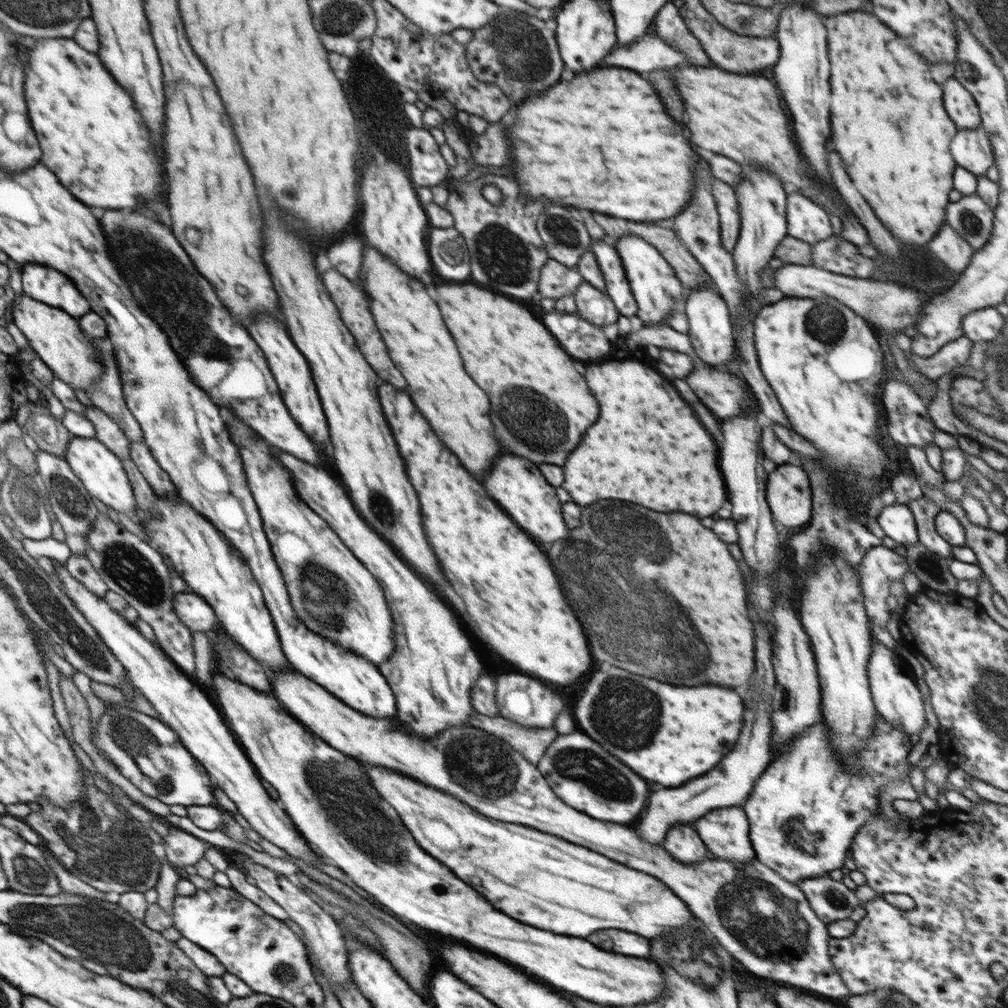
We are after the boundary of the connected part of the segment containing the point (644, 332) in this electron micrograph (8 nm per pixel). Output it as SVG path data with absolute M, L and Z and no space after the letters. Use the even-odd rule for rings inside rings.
M644 323L640 330L632 332L628 336L628 346L640 346L641 344L652 344L658 348L683 352L693 359L697 356L691 345L690 337L670 328L668 325L656 326Z

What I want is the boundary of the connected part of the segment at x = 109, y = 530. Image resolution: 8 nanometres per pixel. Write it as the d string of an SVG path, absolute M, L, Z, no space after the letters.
M98 511L96 520L88 533L87 558L94 570L110 590L125 598L126 603L137 611L142 621L146 621L156 635L156 644L169 659L185 674L194 674L196 657L191 630L178 619L174 611L174 591L170 586L171 572L165 558L138 536L128 532L123 525L116 523Z

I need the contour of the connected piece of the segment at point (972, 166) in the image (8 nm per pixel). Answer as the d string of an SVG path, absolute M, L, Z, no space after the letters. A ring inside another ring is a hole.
M982 127L957 131L950 150L956 164L977 177L985 176L994 163L993 148Z

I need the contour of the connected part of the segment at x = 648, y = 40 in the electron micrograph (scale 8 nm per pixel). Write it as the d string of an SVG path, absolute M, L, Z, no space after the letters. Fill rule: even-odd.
M656 32L646 34L644 38L628 44L628 46L614 46L614 50L604 58L602 64L606 66L618 66L618 68L628 68L636 72L652 72L656 68L670 68L684 62L686 56L664 42Z

